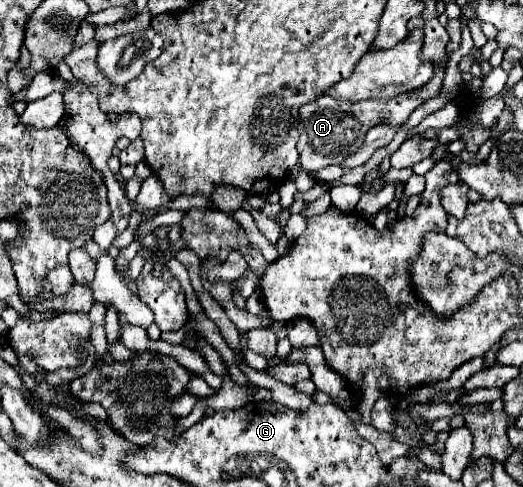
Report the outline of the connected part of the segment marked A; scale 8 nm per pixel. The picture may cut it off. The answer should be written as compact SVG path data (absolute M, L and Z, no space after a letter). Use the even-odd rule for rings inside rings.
M445 65L434 67L434 77L414 94L403 93L392 99L367 99L367 101L339 101L335 97L319 97L317 101L311 101L299 109L301 121L299 121L299 143L297 151L301 155L301 167L307 171L317 171L327 165L341 165L343 157L347 153L355 153L359 145L363 143L367 131L373 125L387 124L392 127L405 123L411 113L424 101L433 98L441 92L443 85Z

